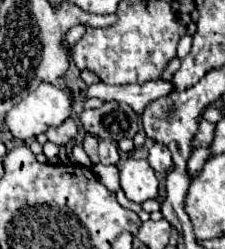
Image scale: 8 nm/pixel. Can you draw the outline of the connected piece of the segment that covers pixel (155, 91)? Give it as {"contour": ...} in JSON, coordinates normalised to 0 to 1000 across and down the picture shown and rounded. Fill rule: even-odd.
{"contour":[[[676,321],[676,329],[649,329],[649,337],[578,337],[578,345],[480,345],[462,329],[427,329],[418,345],[382,345],[373,361],[347,361],[347,369],[311,361],[302,345],[276,345],[276,353],[293,369],[311,369],[320,386],[347,386],[356,402],[444,394],[462,410],[480,410],[480,402],[551,410],[596,450],[622,458],[676,402],[756,378],[764,337],[729,329],[729,321]]]}

